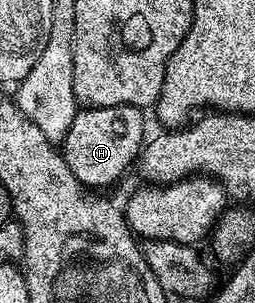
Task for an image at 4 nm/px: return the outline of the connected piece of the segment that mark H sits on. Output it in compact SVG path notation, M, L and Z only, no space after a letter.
M136 105L88 106L78 110L75 119L72 120L71 128L61 142L61 150L67 167L79 179L81 185L89 189L100 189L99 187L103 185L111 184L132 161L134 164L138 160L147 137L141 113L142 110Z

